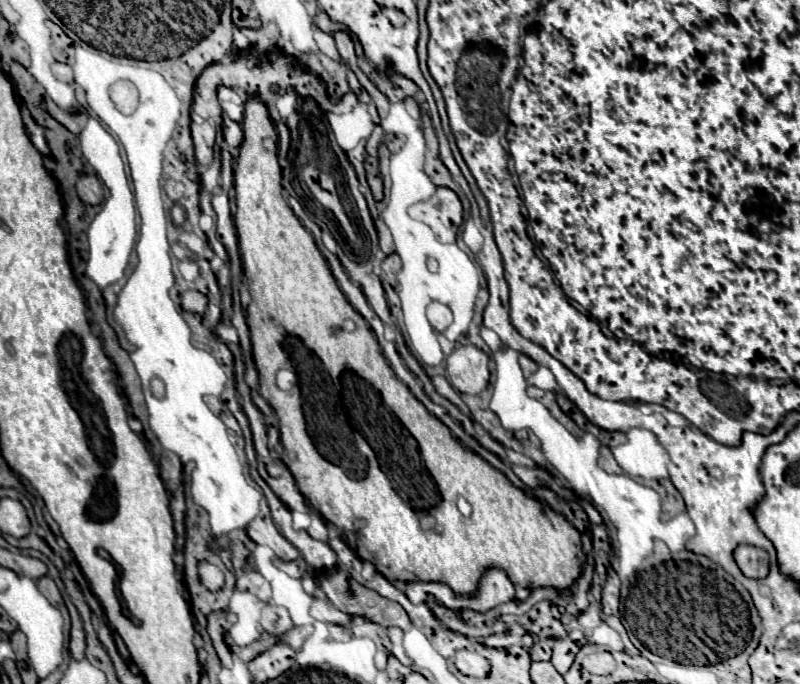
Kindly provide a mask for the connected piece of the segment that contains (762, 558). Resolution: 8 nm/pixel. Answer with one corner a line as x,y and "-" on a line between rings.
741,544
733,550
733,560
747,578
765,578
769,572
769,556
763,548

